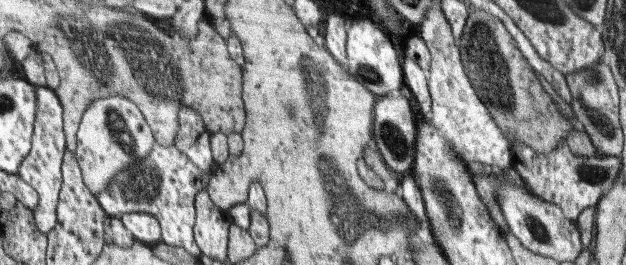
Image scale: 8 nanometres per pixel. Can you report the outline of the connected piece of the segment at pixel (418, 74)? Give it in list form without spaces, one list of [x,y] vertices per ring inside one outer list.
[[[404,57],[402,66],[405,68],[405,80],[408,89],[414,95],[418,107],[422,112],[425,121],[430,122],[432,117],[431,110],[431,93],[428,85],[428,72],[424,71],[418,63]]]

